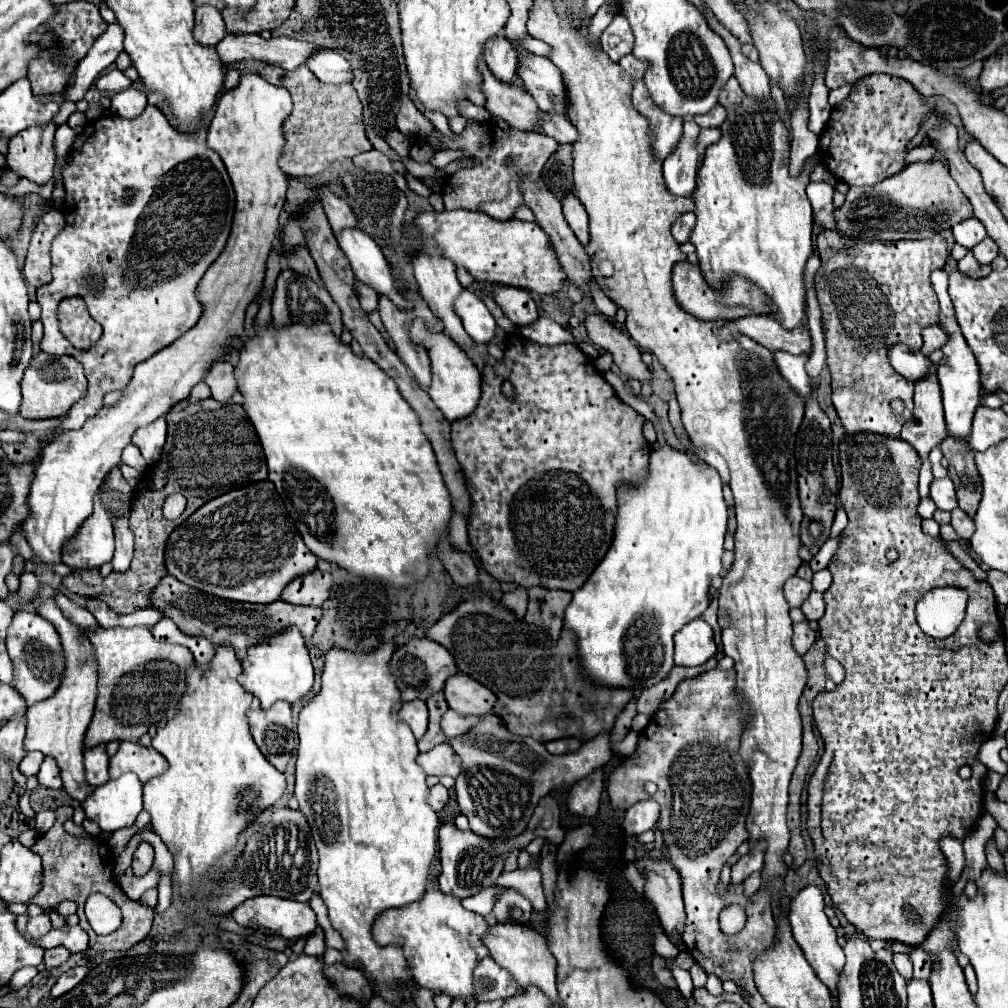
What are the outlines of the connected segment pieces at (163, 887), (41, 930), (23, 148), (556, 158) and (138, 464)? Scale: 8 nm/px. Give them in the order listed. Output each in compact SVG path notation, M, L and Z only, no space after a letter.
M163 876L159 880L159 902L157 902L157 912L165 912L169 908L169 896L171 896L171 876Z
M45 914L35 916L35 918L29 918L29 922L27 922L27 934L33 940L39 940L49 930L51 930L51 922L49 922L49 916L45 916Z
M49 122L45 126L31 126L19 132L9 142L7 166L37 184L45 184L53 176L55 168L55 130L57 126Z
M569 144L559 146L559 150L547 160L541 180L559 200L573 192L573 154Z
M129 444L129 446L125 448L125 452L123 452L123 456L121 456L121 464L133 466L133 468L137 468L137 470L143 470L143 468L147 466L147 462L143 460L143 456L141 456L141 452L137 450L135 444Z

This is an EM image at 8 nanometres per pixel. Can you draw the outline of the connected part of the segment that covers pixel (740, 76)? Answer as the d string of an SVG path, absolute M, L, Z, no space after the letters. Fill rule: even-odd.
M707 10L707 14L709 14L711 30L715 30L719 36L723 36L723 40L725 40L729 52L731 52L731 58L733 58L733 64L735 64L735 78L739 80L743 92L747 96L757 98L757 100L765 100L769 96L769 92L771 92L771 86L769 86L769 78L765 74L765 70L761 68L761 64L759 62L751 62L749 58L745 58L741 54L741 42L733 34L729 34L715 20L715 16L709 10Z

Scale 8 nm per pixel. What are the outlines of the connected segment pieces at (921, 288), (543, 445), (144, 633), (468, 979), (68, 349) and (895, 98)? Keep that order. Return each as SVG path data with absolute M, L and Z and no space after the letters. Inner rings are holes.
M823 230L817 236L817 254L821 268L815 274L815 292L823 310L821 326L827 346L827 364L833 378L833 406L841 418L847 434L871 432L897 438L901 426L913 412L913 382L905 380L889 364L889 348L893 344L905 344L909 350L919 352L923 346L923 328L939 322L939 302L931 288L929 276L933 270L945 268L947 242L937 232L933 238L923 240L899 240L899 242L843 242L833 230ZM891 398L905 402L905 412L895 416L889 408Z
M519 332L511 334L511 338L507 340L507 348L505 348L505 356L503 360L493 360L491 356L485 358L485 372L483 372L483 396L479 400L479 406L473 410L473 414L469 414L467 418L461 418L457 422L453 422L451 426L451 442L453 442L453 450L455 456L461 464L469 494L471 494L471 518L469 518L469 540L475 548L475 552L479 554L479 560L483 564L483 568L497 580L503 582L515 582L523 588L529 586L541 586L541 588L555 588L555 590L567 590L567 592L575 592L579 590L585 580L589 578L589 574L593 574L593 570L599 566L599 562L605 558L607 550L613 544L613 534L615 534L615 518L617 518L617 488L619 484L631 484L637 486L639 482L643 482L649 474L649 454L651 454L651 444L643 438L641 434L641 424L643 424L643 416L637 414L631 406L623 404L615 390L611 388L611 384L603 378L601 372L595 372L595 364L591 358L587 358L577 346L571 344L561 344L561 346L539 346L527 338L523 338ZM503 380L509 380L515 388L515 396L507 398L501 392L501 384Z
M133 626L133 628L97 628L95 632L87 630L87 636L95 648L97 656L97 666L99 666L99 696L95 704L95 716L87 728L85 734L85 748L95 748L99 744L109 744L113 740L129 740L129 742L139 742L139 738L157 722L157 718L165 718L169 708L175 708L177 702L181 700L185 688L187 688L187 668L195 664L193 654L189 648L179 646L179 644L161 644L153 638L149 628L143 626Z
M427 890L423 900L381 914L373 926L377 944L383 946L393 940L401 940L405 958L419 986L431 990L433 994L449 994L453 1000L463 1002L475 998L473 968L489 956L489 948L483 942L485 934L489 934L489 924L483 916L465 910L461 900L439 890Z
M147 106L143 110L143 114L139 114L133 120L127 120L127 118L123 118L119 114L107 114L107 116L101 116L97 120L89 120L83 126L83 132L77 136L77 140L75 140L75 144L71 148L71 158L69 158L67 166L63 168L65 206L61 206L61 212L65 214L67 224L65 224L65 230L53 240L53 246L51 246L53 282L47 284L47 286L37 288L37 302L39 302L41 310L43 310L41 312L41 322L45 326L45 334L43 334L43 340L41 340L41 350L47 352L47 354L71 354L71 356L75 356L83 364L83 368L85 368L85 376L89 380L89 390L87 390L87 394L77 404L73 404L71 414L65 416L63 426L57 428L55 432L81 428L83 422L89 416L95 416L103 408L101 398L107 392L111 392L111 390L123 390L129 384L135 364L151 358L161 348L173 344L187 330L191 330L197 324L197 320L201 318L203 304L197 300L199 280L203 278L203 274L207 272L207 268L217 260L217 256L223 252L223 248L227 244L227 238L229 238L229 232L231 232L231 212L229 212L229 194L227 194L227 190L229 190L227 188L229 176L227 176L225 166L217 164L217 162L221 162L221 158L213 150L209 150L205 146L205 136L207 136L207 128L201 128L197 134L181 134L179 130L175 130L175 128L169 126L167 118L155 106ZM65 296L81 296L87 302L91 318L103 326L101 338L89 348L89 352L83 352L83 350L77 350L77 348L71 346L69 340L65 340L65 336L61 334L61 330L58 328L57 308L61 302L61 298L65 298Z
M889 74L865 76L841 104L833 106L827 128L821 132L817 156L837 180L849 186L877 184L905 168L905 148L927 110L907 80Z

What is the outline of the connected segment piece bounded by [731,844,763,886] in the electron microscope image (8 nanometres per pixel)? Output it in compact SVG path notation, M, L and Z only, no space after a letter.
M761 844L753 850L749 850L733 868L731 868L731 884L741 884L749 874L759 872L763 868L763 848Z

